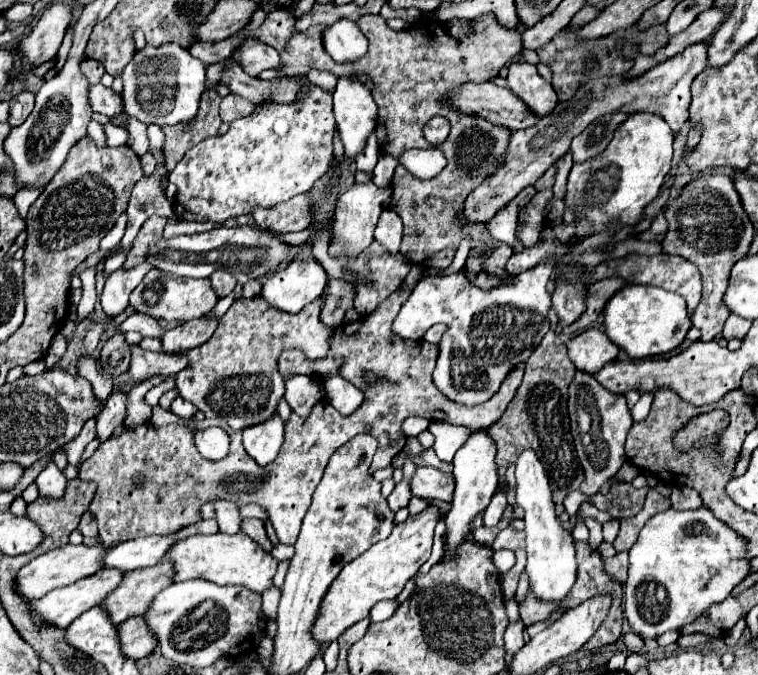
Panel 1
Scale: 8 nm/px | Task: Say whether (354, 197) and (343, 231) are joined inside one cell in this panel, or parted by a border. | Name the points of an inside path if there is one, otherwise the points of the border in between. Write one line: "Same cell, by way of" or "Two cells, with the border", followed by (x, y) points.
Same cell, by way of (345, 231)

